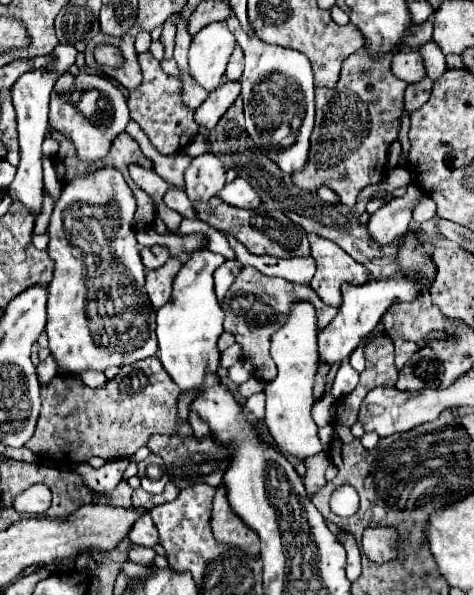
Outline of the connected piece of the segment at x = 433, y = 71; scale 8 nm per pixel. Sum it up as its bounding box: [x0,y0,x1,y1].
[419,41,447,81]

